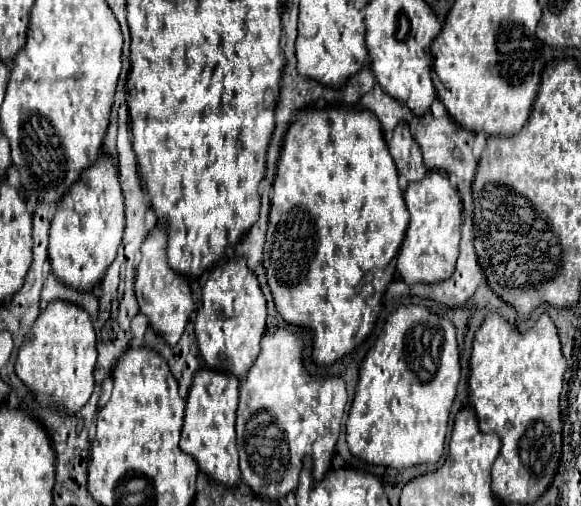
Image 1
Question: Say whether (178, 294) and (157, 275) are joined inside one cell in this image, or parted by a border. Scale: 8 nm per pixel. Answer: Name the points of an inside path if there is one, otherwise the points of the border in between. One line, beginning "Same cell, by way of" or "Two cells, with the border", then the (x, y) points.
Same cell, by way of (162, 292)

